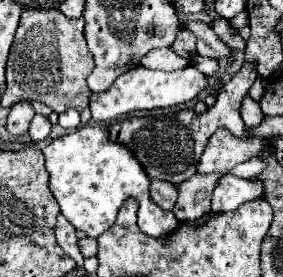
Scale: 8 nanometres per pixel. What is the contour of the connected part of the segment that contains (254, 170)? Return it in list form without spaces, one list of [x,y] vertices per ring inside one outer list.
[[[252,158],[250,162],[244,162],[244,164],[238,164],[232,174],[234,176],[240,176],[240,178],[252,178],[252,176],[258,176],[262,170],[264,170],[264,162],[260,158]]]

